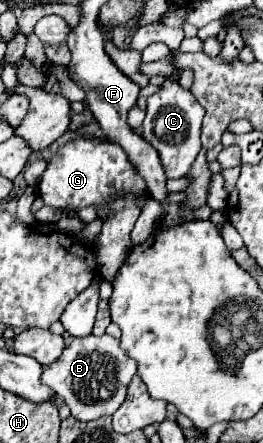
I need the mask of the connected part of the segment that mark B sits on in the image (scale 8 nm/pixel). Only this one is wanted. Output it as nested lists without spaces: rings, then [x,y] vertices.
[[[89,334],[81,340],[75,338],[53,364],[45,366],[41,382],[49,386],[71,408],[71,416],[75,416],[81,422],[89,422],[117,412],[117,408],[125,400],[127,384],[131,382],[135,370],[135,360],[131,360],[119,348],[119,340],[115,340],[109,334]]]

